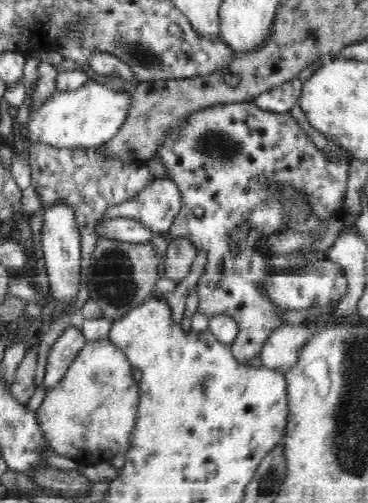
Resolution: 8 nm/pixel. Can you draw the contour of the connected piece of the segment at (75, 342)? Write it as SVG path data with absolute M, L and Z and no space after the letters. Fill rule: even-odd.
M66 327L63 330L47 356L45 376L42 384L46 391L53 390L53 386L65 376L67 369L71 366L73 359L86 345L85 335L82 330L76 327Z

